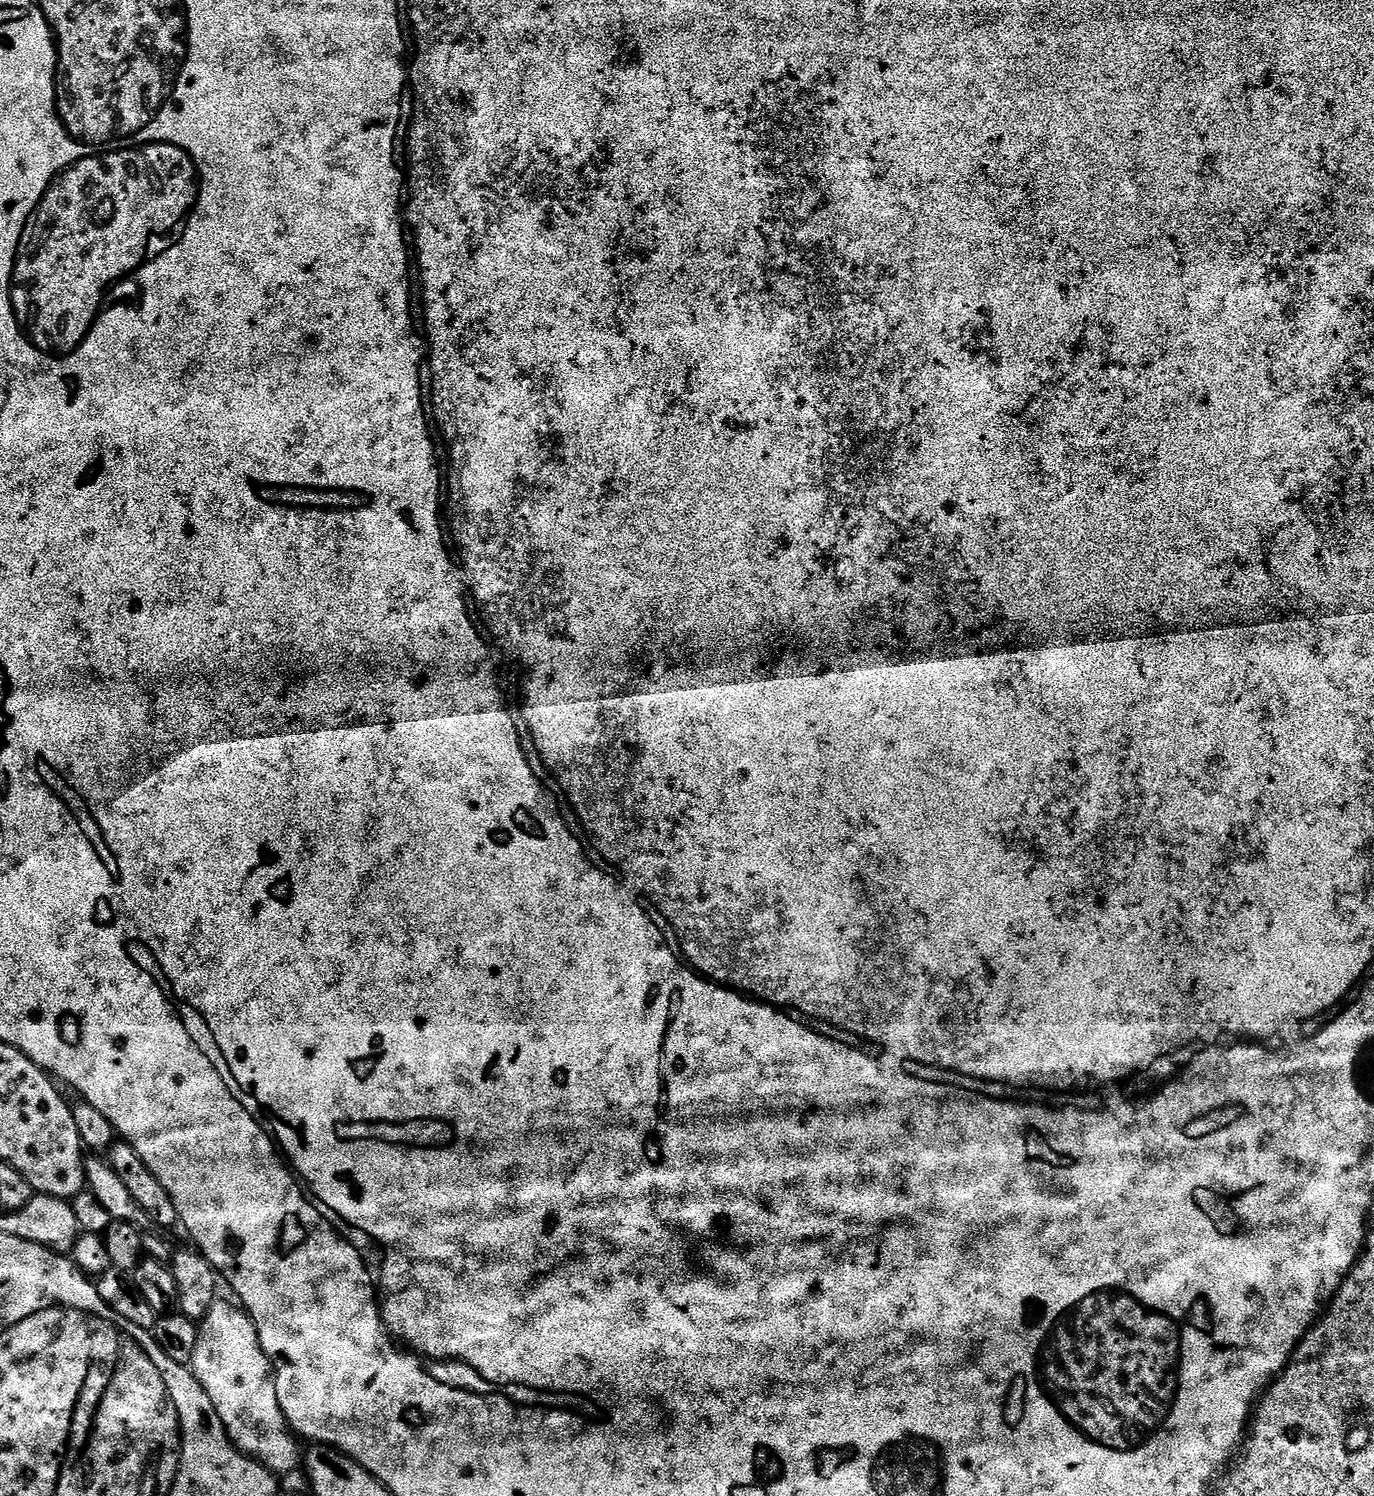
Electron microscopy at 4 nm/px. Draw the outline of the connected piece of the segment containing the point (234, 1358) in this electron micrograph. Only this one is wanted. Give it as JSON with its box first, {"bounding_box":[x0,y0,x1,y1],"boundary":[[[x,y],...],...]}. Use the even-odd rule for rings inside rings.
{"bounding_box":[190,1303,302,1474],"boundary":[[[216,1303],[210,1314],[206,1314],[206,1318],[199,1321],[198,1346],[194,1348],[194,1358],[190,1365],[192,1373],[196,1375],[198,1382],[202,1382],[202,1390],[210,1394],[210,1402],[214,1402],[214,1410],[218,1410],[218,1418],[222,1418],[222,1426],[228,1431],[228,1437],[232,1439],[237,1450],[257,1460],[273,1474],[283,1474],[300,1468],[302,1448],[300,1452],[296,1445],[297,1437],[289,1428],[288,1419],[282,1414],[272,1359],[268,1357],[266,1350],[262,1350],[262,1342],[258,1338],[258,1330],[252,1317],[243,1307],[232,1304]]]}

